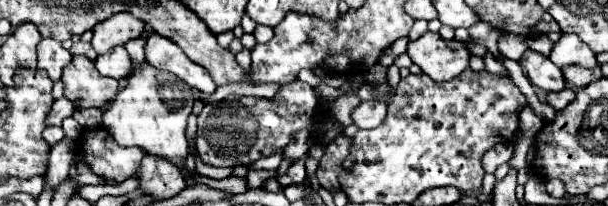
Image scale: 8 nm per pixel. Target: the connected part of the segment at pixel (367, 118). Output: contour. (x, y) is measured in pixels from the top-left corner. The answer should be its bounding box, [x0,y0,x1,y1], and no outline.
[353,101,387,129]

